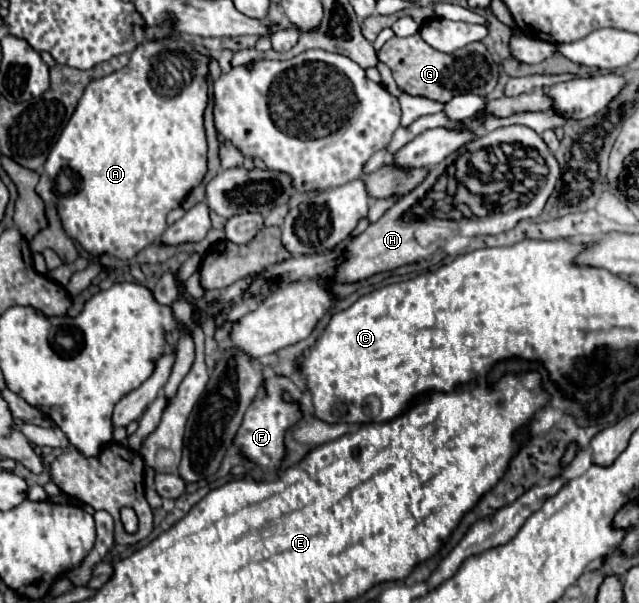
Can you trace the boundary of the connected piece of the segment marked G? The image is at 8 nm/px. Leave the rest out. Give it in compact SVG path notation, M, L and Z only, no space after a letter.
M419 34L407 36L407 38L393 36L379 50L379 60L391 68L397 86L405 94L425 96L441 104L447 104L453 96L459 96L463 92L487 96L493 92L499 78L499 66L493 62L491 54L481 42L467 44L465 48L453 54L443 54L443 52L433 50L427 42L423 42Z

